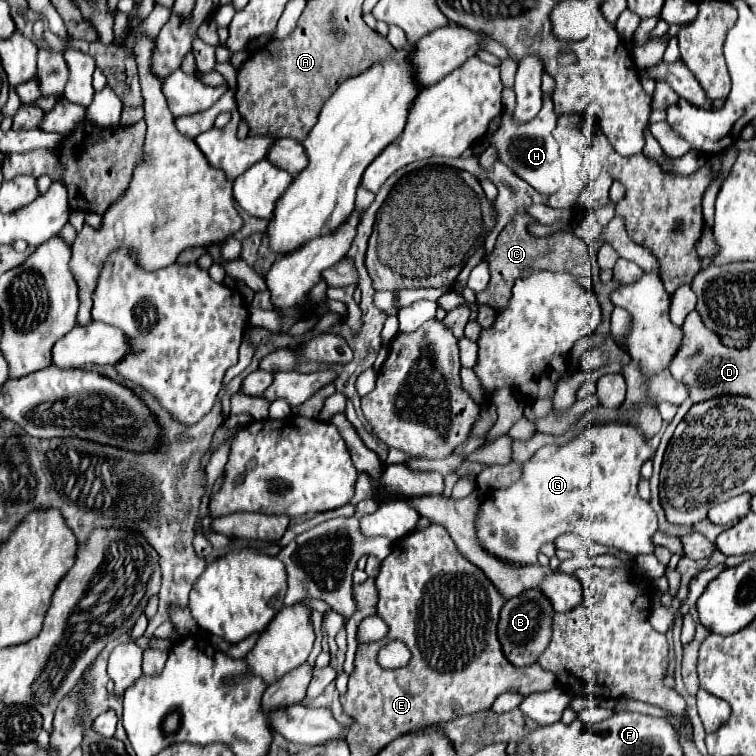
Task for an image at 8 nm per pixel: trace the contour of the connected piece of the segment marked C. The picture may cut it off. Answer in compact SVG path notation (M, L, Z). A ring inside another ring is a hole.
M516 212L514 218L504 226L504 230L498 234L494 252L486 258L490 264L490 282L484 292L476 294L476 302L490 306L500 314L508 306L510 300L510 290L518 278L526 278L528 274L534 274L536 270L556 270L556 272L566 272L576 278L586 278L578 280L584 290L592 290L592 276L590 276L590 256L586 244L576 238L572 232L558 232L552 238L534 238L526 232L528 222L534 222L526 212Z

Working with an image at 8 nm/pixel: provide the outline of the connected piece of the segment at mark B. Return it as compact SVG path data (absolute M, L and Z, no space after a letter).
M526 590L524 594L508 600L500 610L500 622L498 622L498 640L502 644L502 652L514 666L530 666L536 662L536 658L544 652L544 648L550 642L552 636L552 604L548 598L538 590Z

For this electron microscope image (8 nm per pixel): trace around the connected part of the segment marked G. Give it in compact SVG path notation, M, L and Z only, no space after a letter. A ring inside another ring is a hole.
M620 422L594 424L578 432L578 436L564 446L540 448L528 462L522 464L520 480L508 488L494 490L480 502L476 516L476 540L480 548L508 564L536 564L542 544L554 542L558 536L572 532L582 538L618 548L632 558L644 552L654 552L650 538L658 530L656 512L638 494L640 468L652 458L652 454L654 452L646 442L644 432L638 426Z

